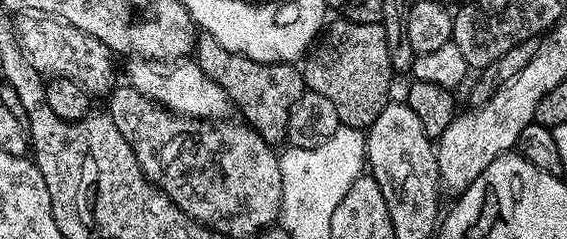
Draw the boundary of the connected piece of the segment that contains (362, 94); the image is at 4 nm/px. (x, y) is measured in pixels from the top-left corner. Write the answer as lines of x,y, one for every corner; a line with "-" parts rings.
338,20
322,31
321,37
312,45
309,53
302,59
301,73
303,85
312,94
325,96
330,100
333,108
337,108
337,116
344,127
366,131
367,127
377,120
377,116
383,111
389,101
387,93
391,90
391,53
387,44
387,34
380,23
357,24
346,20

